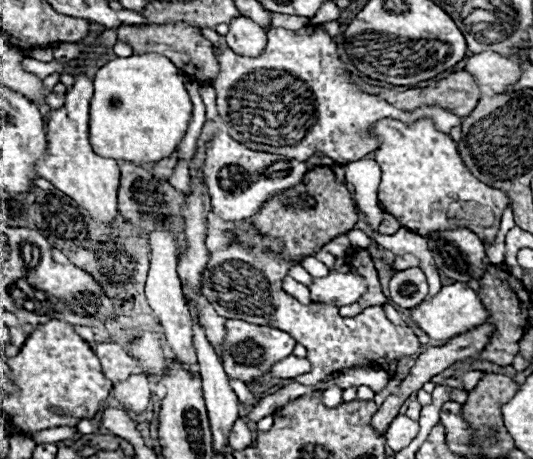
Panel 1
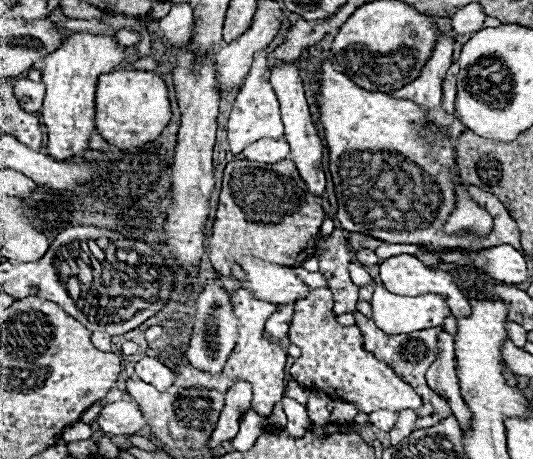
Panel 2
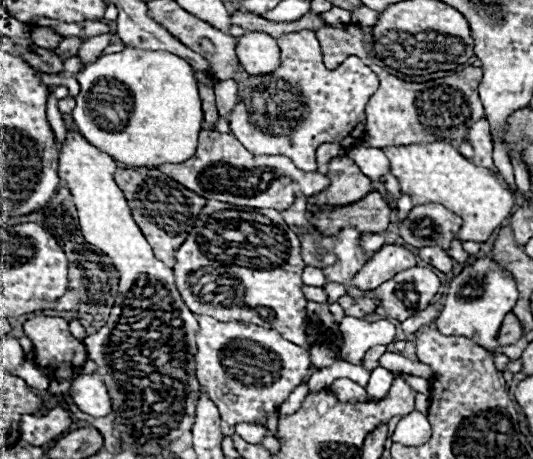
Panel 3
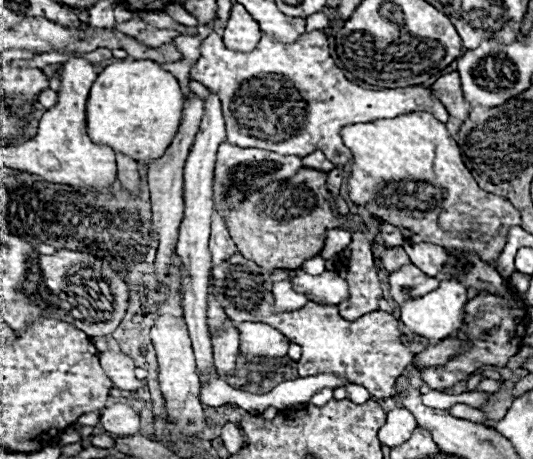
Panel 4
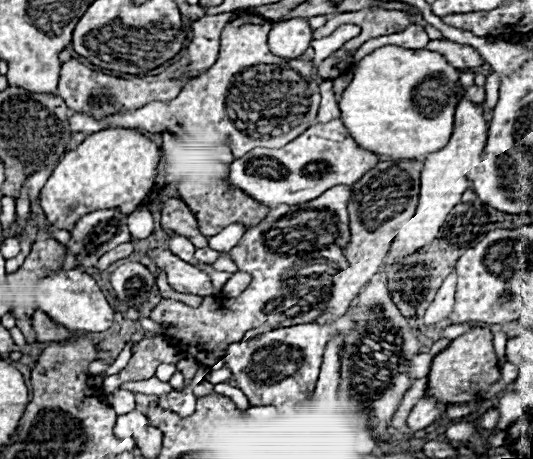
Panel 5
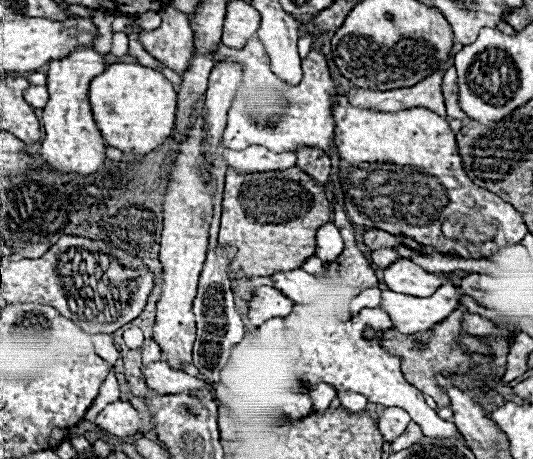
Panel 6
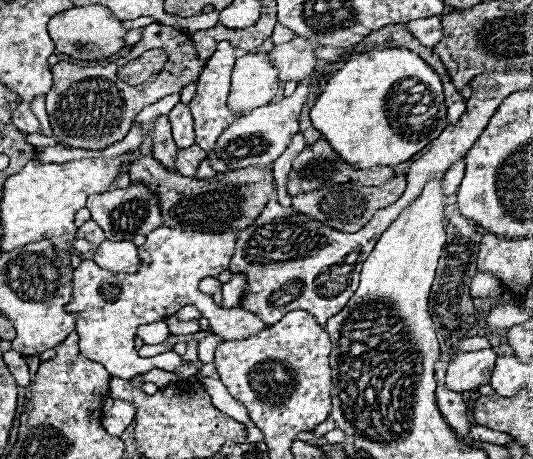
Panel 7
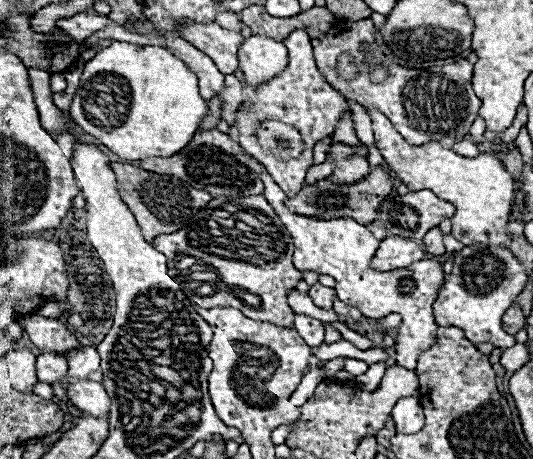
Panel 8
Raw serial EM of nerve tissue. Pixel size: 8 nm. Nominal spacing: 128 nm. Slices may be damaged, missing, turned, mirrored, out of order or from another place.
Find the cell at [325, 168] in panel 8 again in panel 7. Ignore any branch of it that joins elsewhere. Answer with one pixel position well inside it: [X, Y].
[188, 161]

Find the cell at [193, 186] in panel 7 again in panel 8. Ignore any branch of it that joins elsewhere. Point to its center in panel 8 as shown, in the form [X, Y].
[322, 201]

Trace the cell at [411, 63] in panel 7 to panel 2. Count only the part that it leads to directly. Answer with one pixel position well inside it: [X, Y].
[133, 107]

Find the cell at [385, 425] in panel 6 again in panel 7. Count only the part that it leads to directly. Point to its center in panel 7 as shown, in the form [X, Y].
[116, 419]

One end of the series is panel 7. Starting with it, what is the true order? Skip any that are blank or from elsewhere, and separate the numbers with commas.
7, 8, 3, 5, 1, 4, 6, 2

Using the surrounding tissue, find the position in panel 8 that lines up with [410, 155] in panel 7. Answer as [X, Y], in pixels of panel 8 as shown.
[115, 148]

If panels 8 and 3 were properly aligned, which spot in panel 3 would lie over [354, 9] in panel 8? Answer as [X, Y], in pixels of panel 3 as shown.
[361, 16]

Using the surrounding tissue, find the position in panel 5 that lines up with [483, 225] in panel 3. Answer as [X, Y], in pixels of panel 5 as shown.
[58, 218]

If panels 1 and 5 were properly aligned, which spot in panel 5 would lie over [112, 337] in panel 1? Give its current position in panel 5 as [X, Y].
[411, 344]

